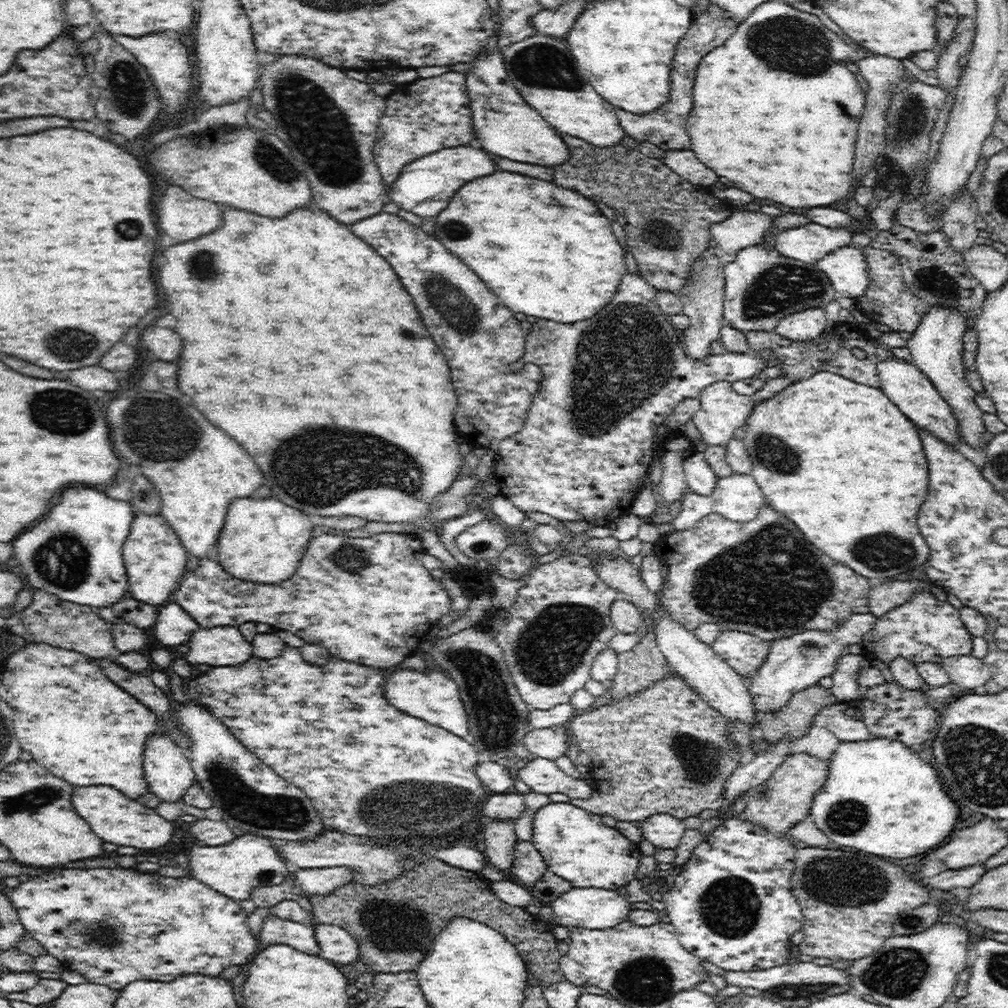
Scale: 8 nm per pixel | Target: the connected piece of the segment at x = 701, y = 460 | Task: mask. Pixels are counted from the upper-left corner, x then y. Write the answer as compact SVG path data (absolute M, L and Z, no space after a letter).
M696 451L694 455L686 457L683 470L691 493L709 496L717 486L719 479L700 452Z

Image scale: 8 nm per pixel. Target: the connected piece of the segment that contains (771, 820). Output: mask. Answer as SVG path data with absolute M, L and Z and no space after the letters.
M808 753L788 755L775 768L772 776L758 786L748 789L743 795L746 807L743 811L747 820L768 830L774 830L785 836L794 824L804 820L809 815L814 795L826 782L829 766L828 760L820 760Z

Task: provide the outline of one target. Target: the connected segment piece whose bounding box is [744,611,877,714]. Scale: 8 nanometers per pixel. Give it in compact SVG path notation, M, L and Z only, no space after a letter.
M868 611L867 613L849 616L833 631L807 630L794 634L794 636L772 641L770 652L768 652L766 660L762 662L762 666L758 668L758 672L756 672L754 676L744 677L744 680L746 680L746 687L748 687L748 692L752 697L752 703L754 703L756 712L761 714L768 711L777 711L779 708L782 708L782 705L788 702L788 699L795 692L800 692L802 689L815 685L818 680L824 678L824 676L831 676L834 670L836 670L838 659L844 654L846 646L861 643L865 634L874 628L876 621L877 616L874 616Z

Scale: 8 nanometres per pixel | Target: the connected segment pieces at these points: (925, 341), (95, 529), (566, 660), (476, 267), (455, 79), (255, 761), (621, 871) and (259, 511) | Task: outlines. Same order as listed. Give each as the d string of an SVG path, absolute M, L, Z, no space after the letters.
M930 306L922 316L918 328L907 340L907 348L912 363L924 372L932 381L942 398L950 405L953 415L958 419L959 437L972 448L982 451L986 441L982 435L986 432L982 414L984 411L976 404L976 391L967 383L963 367L963 336L966 330L967 317L959 310L949 306Z
M68 488L52 512L34 528L14 540L14 556L34 588L93 608L109 607L129 591L122 546L136 516L134 506L112 500L94 488Z
M577 552L562 554L552 562L536 564L524 581L526 584L518 590L512 607L492 608L489 611L491 614L485 613L476 627L491 636L502 649L522 700L530 708L548 710L569 702L574 692L583 688L590 680L590 670L596 655L609 647L608 644L616 633L609 612L620 593L600 579L600 575L592 567L590 557Z
M494 172L490 176L472 180L468 184L464 184L456 196L450 200L448 208L442 210L440 214L434 218L435 235L446 249L450 250L458 256L464 264L468 264L486 284L488 288L510 308L510 310L518 310L522 314L528 316L538 316L538 318L548 318L548 320L556 320L556 322L578 322L578 320L588 320L590 316L594 316L598 310L602 310L612 296L618 290L620 278L626 274L626 266L624 266L624 250L618 244L618 240L612 234L612 224L606 216L602 216L602 212L598 210L598 206L592 200L586 200L586 196L562 188L554 182L546 182L546 180L538 180L538 178L530 178L530 176L522 176L522 174L514 174L514 172Z
M448 71L440 76L396 84L386 96L387 108L379 118L373 156L386 186L392 184L406 164L443 148L468 145L476 138L466 88L467 75Z
M185 699L176 716L190 737L188 754L195 780L212 799L213 806L222 810L222 820L236 835L268 837L280 844L322 834L323 820L310 797L264 764L206 707Z
M552 802L535 812L531 842L544 856L548 868L570 882L574 888L621 890L636 879L640 864L640 845L630 842L616 828L608 828L600 816L571 802Z
M240 498L229 504L225 524L213 549L220 564L236 578L247 582L278 584L290 578L308 548L306 542L315 535L308 516L286 506L276 498Z

